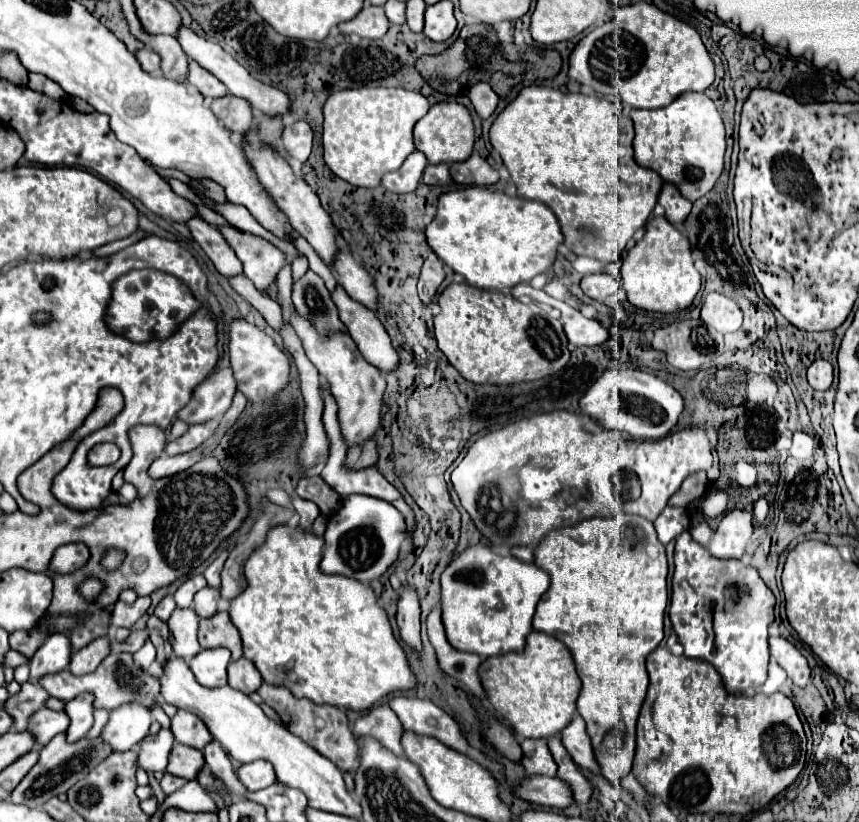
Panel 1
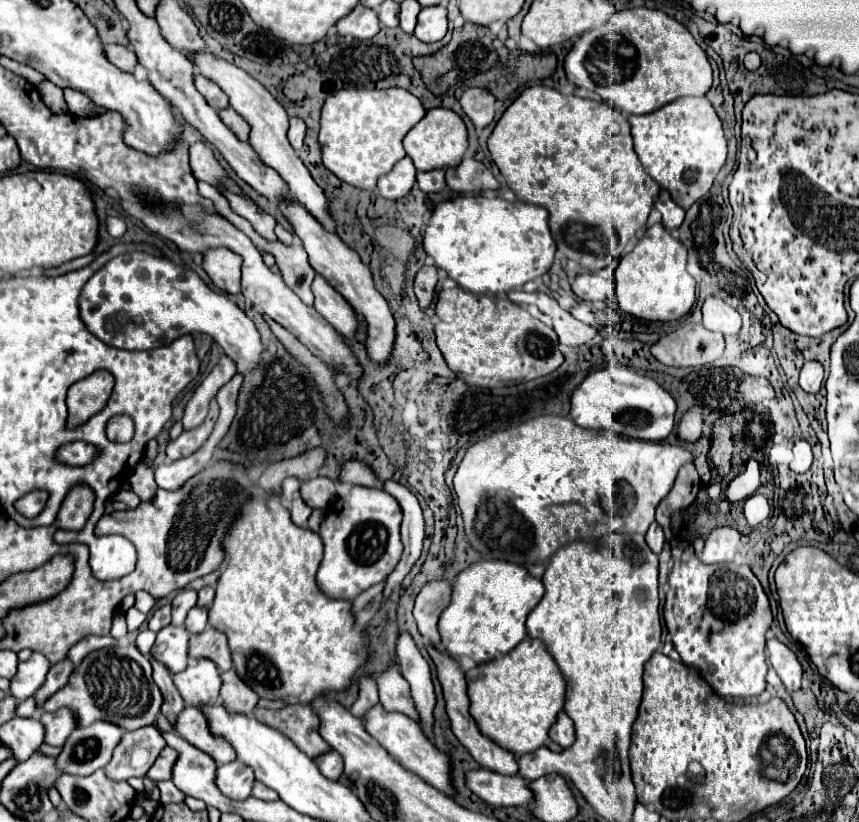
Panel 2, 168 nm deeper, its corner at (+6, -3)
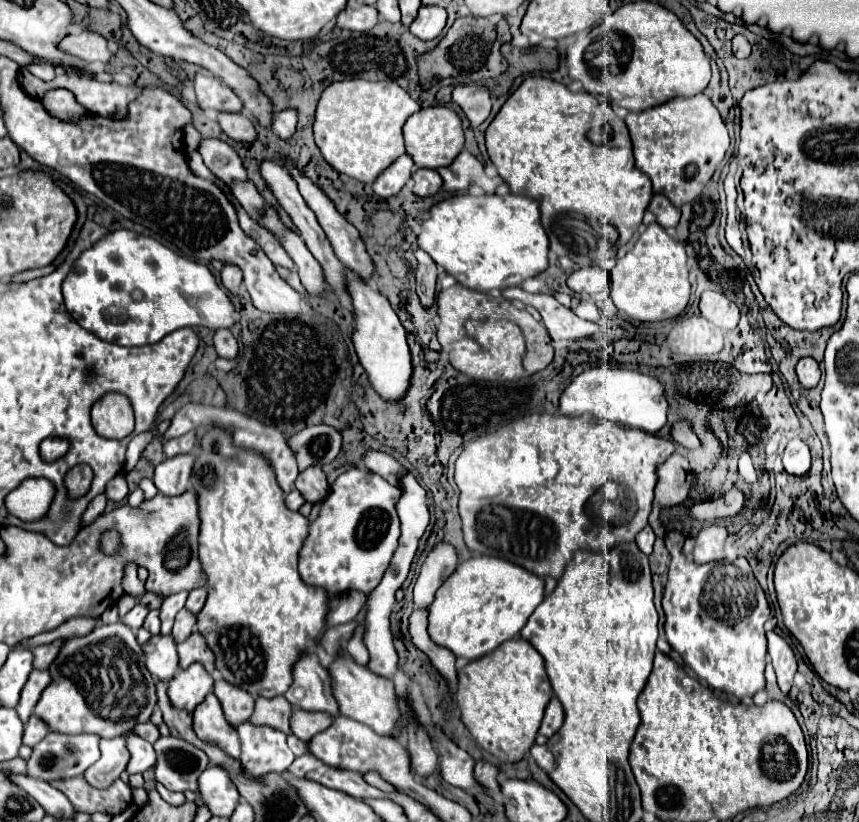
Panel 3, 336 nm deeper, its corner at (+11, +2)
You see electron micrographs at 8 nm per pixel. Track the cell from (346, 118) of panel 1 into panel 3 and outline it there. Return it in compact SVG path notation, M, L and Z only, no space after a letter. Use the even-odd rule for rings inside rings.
M336 81L322 91L318 101L314 139L324 159L338 173L362 183L374 183L386 167L406 153L402 125L416 111L420 111L420 105L396 81Z

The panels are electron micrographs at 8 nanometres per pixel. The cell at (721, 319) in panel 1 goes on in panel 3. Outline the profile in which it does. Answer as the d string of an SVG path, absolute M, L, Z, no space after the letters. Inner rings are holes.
M706 291L700 299L700 309L706 319L710 319L720 329L734 329L740 319L740 309L724 293Z

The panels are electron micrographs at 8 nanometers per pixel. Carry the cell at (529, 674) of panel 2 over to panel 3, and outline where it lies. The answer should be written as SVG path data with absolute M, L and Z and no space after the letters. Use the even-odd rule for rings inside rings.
M520 637L504 641L492 653L470 661L458 671L456 701L462 723L476 745L500 763L524 759L536 739L550 697L552 687L544 671L544 661L540 653Z

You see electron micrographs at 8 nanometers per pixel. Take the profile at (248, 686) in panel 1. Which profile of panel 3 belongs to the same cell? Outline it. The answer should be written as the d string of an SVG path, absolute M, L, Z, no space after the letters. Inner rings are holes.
M216 679L214 695L222 703L224 717L230 725L240 725L250 719L254 709L254 699L250 693L236 689L234 685L228 685L224 679Z

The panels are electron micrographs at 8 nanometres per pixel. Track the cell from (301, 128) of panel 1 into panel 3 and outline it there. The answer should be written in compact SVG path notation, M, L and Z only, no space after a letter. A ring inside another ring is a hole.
M286 109L286 111L274 113L272 131L274 131L280 139L292 137L294 131L296 131L296 111L294 111L294 109Z

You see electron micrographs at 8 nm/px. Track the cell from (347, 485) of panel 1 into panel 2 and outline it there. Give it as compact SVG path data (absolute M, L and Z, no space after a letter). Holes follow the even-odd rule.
M357 458L341 462L337 480L345 484L353 484L353 486L365 486L365 488L377 488L377 490L383 488L383 482L377 478L373 468Z

